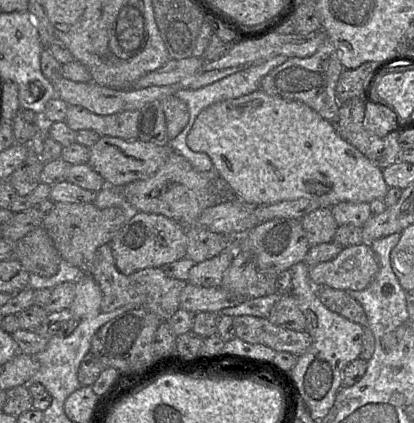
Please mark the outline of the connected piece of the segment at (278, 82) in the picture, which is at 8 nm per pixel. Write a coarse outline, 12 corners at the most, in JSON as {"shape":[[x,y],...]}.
{"shape":[[326,38],[262,79],[270,96],[300,101],[334,122],[343,69]]}

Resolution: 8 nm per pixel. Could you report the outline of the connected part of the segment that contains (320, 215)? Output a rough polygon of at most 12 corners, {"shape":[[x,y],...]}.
{"shape":[[331,207],[301,218],[310,246],[333,241],[338,228]]}

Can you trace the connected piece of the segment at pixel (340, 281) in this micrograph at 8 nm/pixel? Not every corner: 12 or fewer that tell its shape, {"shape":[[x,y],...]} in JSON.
{"shape":[[370,244],[309,268],[316,286],[360,291],[379,270]]}

